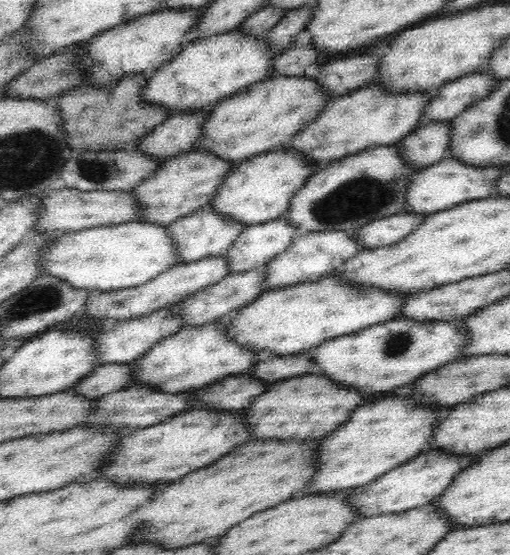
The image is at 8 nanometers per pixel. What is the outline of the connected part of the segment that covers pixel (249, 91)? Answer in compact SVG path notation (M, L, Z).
M269 77L239 91L210 108L203 133L191 150L211 152L223 160L238 163L291 143L293 135L315 121L325 105L337 98L323 90L315 78Z

